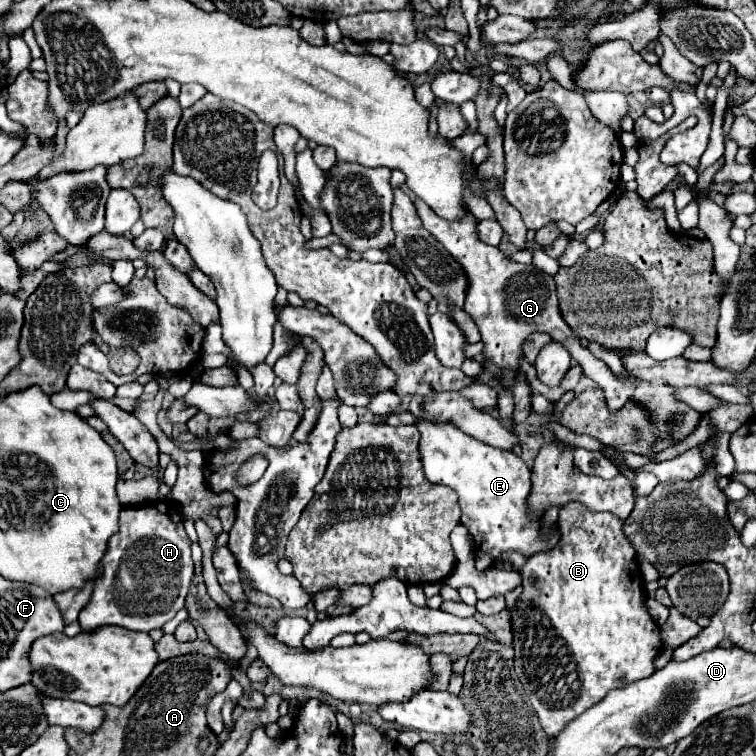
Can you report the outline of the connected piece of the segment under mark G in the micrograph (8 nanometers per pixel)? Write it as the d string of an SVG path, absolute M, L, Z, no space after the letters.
M415 199L417 213L423 221L423 227L435 235L437 241L451 253L451 257L463 267L467 275L467 293L465 293L465 311L475 319L481 339L485 341L485 357L487 361L497 363L499 367L519 369L519 357L523 355L521 343L527 339L527 335L535 331L549 333L553 339L563 343L571 357L583 367L583 373L591 377L601 389L605 389L607 403L611 411L619 409L635 391L635 383L629 379L617 377L601 359L593 357L575 337L571 327L565 323L561 309L559 309L559 297L557 297L557 285L551 275L539 271L533 263L523 265L513 259L509 259L499 247L487 245L479 239L477 223L471 213L465 213L461 219L445 221L429 205L425 205L421 199Z

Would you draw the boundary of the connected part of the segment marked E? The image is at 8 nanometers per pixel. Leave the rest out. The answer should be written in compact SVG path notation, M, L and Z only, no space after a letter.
M415 417L415 427L421 435L419 453L425 477L431 483L447 485L457 491L463 513L461 523L473 535L477 549L491 549L493 557L509 549L521 551L523 555L533 555L543 549L549 551L557 543L559 533L543 541L539 537L541 521L531 521L527 517L525 499L531 489L531 471L519 455L473 439L451 421Z

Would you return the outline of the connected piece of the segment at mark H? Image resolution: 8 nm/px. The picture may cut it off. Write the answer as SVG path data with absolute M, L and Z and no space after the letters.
M155 501L143 507L123 507L119 515L119 531L109 539L107 551L101 559L101 575L97 575L91 601L81 609L81 631L93 631L101 625L121 625L131 631L161 629L185 605L189 585L193 579L191 539L185 533L183 517L171 501Z

